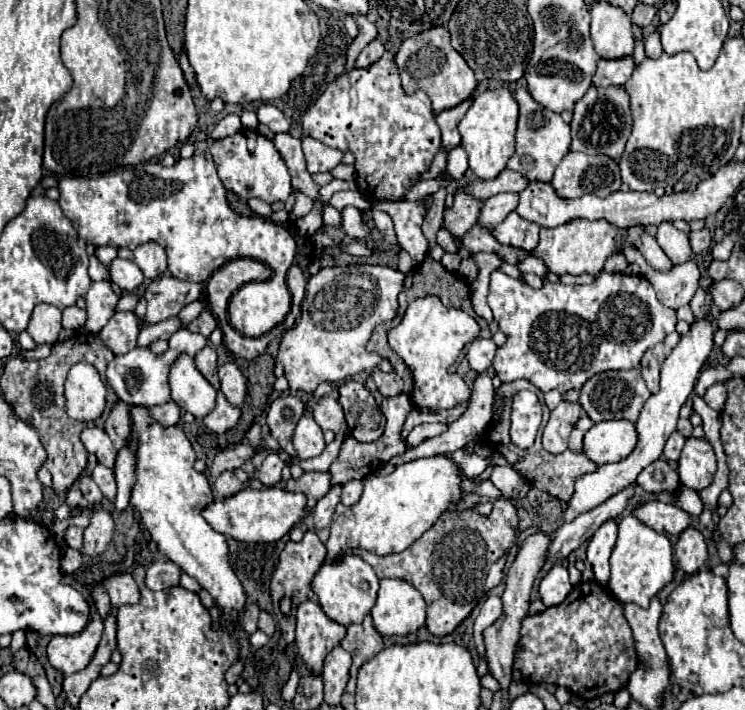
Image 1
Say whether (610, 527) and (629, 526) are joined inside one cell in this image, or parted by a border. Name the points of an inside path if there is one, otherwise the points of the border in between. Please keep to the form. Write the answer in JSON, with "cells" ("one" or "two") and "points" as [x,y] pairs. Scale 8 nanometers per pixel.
{"cells":"two","points":[[607,586],[610,578],[609,560],[611,557],[611,552],[613,551],[613,548],[615,547],[617,541],[618,523]]}

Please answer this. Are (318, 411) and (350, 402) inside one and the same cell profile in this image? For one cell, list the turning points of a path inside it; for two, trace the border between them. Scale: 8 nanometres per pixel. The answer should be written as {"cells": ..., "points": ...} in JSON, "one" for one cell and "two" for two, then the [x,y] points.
{"cells":"two","points":[[336,396],[339,401],[339,404],[341,405],[341,408],[343,408],[349,434]]}

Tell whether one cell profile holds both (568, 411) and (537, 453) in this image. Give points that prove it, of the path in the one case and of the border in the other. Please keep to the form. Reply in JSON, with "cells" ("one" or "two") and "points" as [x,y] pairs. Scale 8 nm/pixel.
{"cells":"two","points":[[551,410],[549,422],[547,422],[543,430],[543,448],[551,454],[562,454],[568,449]]}

